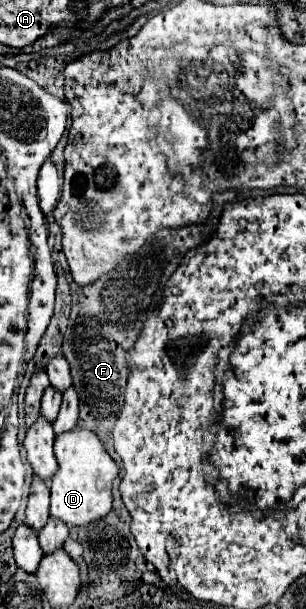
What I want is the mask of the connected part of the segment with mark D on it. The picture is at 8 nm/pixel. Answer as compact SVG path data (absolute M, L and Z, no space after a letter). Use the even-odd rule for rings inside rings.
M79 426L71 432L59 434L55 440L55 456L59 460L59 470L51 478L51 516L73 528L87 526L93 520L109 514L111 482L117 478L119 468L107 454L97 434Z

